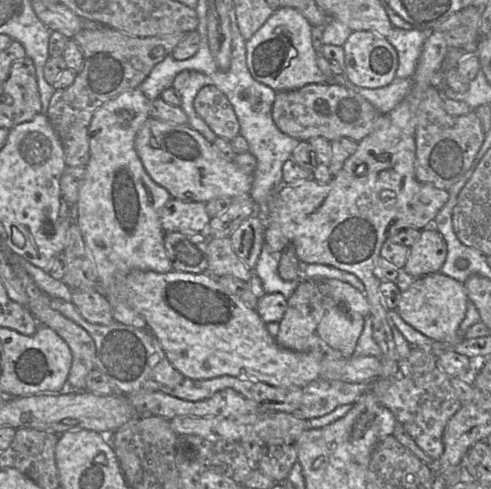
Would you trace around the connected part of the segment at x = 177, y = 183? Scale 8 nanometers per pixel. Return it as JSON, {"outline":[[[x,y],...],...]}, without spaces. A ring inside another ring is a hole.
{"outline":[[[149,118],[135,137],[135,150],[148,175],[155,183],[165,188],[173,199],[207,203],[221,197],[236,198],[250,194],[253,175],[245,173],[233,162],[221,157],[212,143],[188,124],[179,125]]]}

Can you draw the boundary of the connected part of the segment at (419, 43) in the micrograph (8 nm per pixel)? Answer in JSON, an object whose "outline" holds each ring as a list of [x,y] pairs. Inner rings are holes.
{"outline":[[[393,27],[387,36],[398,53],[399,64],[395,79],[412,78],[428,32]]]}

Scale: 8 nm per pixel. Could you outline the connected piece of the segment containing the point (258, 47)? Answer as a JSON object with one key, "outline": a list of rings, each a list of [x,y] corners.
{"outline":[[[280,7],[246,41],[247,66],[253,78],[276,92],[302,88],[308,84],[328,84],[316,63],[312,46],[312,26],[296,9]]]}

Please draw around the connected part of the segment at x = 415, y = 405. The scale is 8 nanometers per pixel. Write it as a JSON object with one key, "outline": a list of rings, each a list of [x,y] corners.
{"outline":[[[437,368],[419,377],[398,376],[379,399],[380,403],[391,411],[397,422],[406,429],[415,443],[435,460],[443,454],[443,433],[448,421],[462,407],[452,387],[451,379],[449,375]]]}

